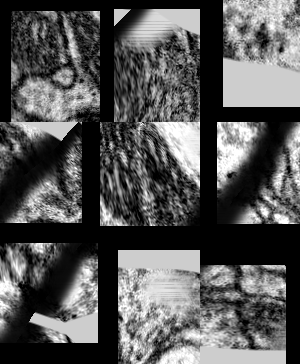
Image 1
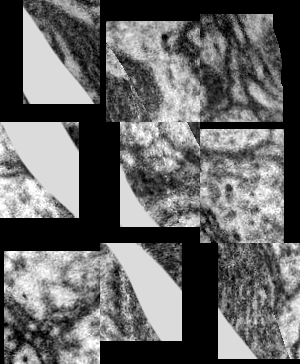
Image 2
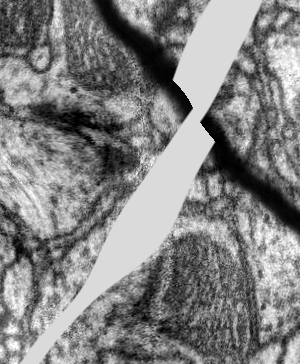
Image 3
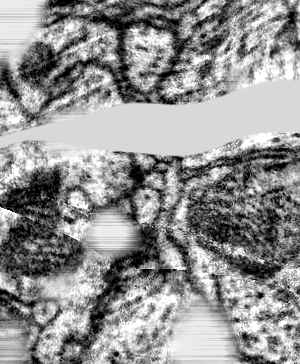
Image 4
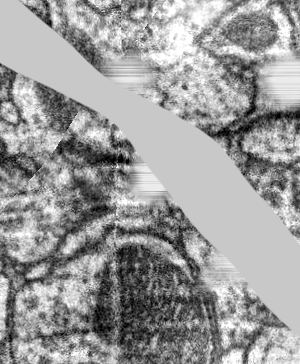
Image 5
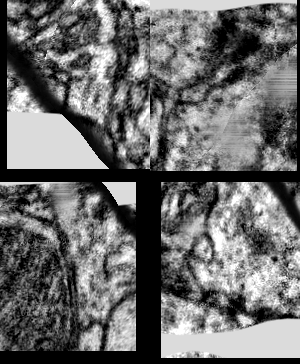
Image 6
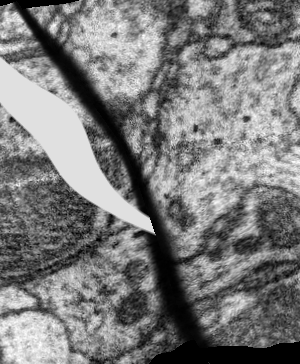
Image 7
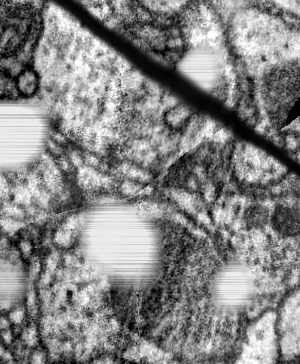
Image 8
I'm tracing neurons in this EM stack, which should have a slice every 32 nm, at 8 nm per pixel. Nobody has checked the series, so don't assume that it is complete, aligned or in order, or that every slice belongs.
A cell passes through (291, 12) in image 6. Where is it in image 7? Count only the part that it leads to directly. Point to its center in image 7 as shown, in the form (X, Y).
(148, 166)

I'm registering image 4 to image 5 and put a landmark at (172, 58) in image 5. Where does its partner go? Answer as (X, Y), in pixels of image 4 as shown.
(39, 161)

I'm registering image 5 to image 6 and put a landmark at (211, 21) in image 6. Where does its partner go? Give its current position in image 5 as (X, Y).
(61, 184)

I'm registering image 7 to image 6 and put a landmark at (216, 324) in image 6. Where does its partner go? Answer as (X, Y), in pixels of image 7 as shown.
(141, 78)

